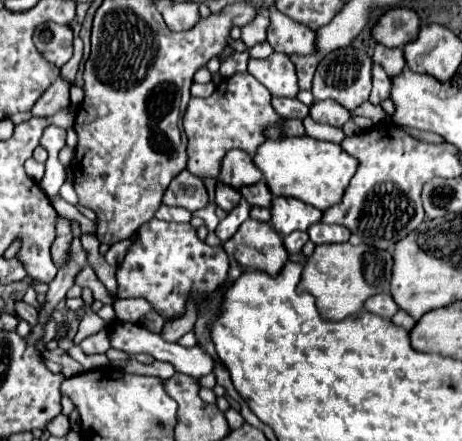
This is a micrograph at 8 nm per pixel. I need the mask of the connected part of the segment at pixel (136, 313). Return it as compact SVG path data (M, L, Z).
M117 298L113 302L113 310L115 310L117 320L121 320L121 322L137 322L147 312L151 312L151 308L147 306L147 302L139 300L139 298L137 300L121 300L121 298Z

